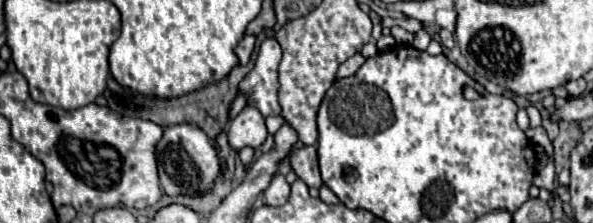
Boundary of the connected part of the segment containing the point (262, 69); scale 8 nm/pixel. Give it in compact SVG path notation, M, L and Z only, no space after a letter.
M269 38L261 44L255 68L241 80L239 92L249 92L249 104L259 108L263 116L279 116L281 108L277 102L277 66L281 62L281 46L277 40Z

